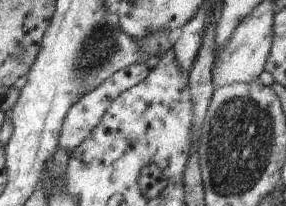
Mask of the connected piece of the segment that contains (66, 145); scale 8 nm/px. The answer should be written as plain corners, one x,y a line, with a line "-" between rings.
144,62
129,65
127,68
117,71
102,85
99,85
94,91
87,93
80,101
72,105
63,121
58,146
62,149
66,149
67,153
70,155
83,141
86,141
91,136
92,130
102,121
112,101
121,93
124,93
129,88
144,81
150,72
151,69

